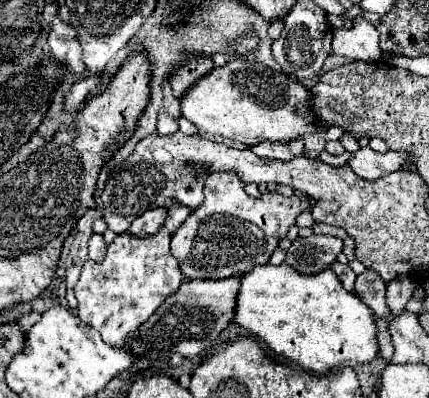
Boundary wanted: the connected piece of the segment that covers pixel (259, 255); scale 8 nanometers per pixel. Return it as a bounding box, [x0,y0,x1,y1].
[171,172,317,280]

